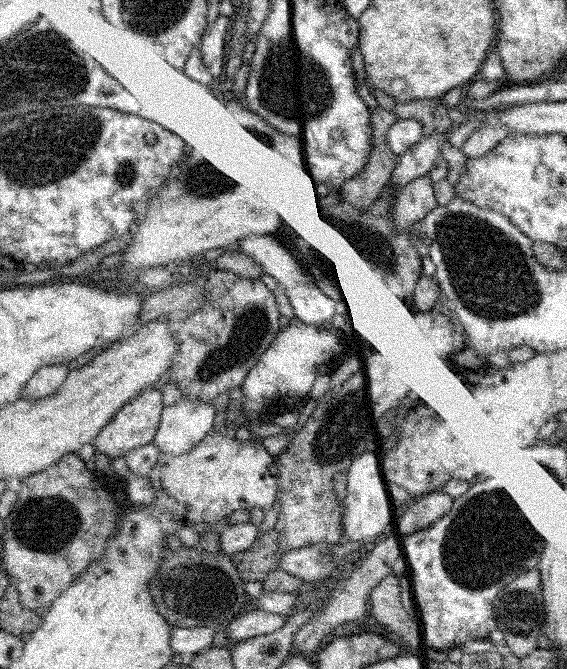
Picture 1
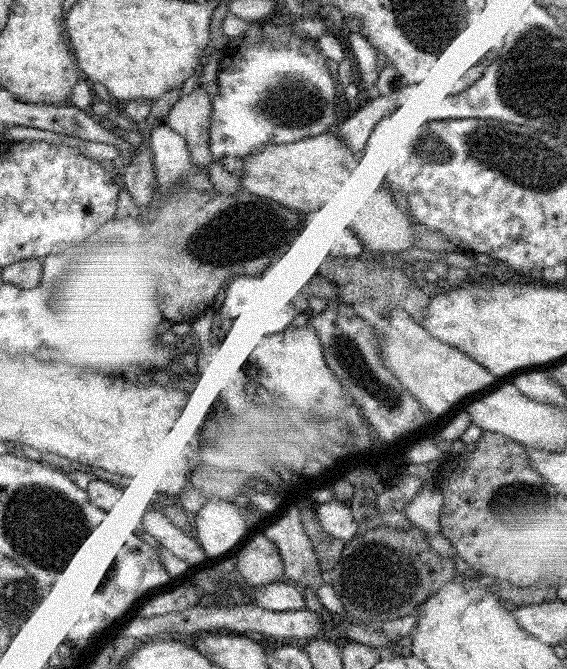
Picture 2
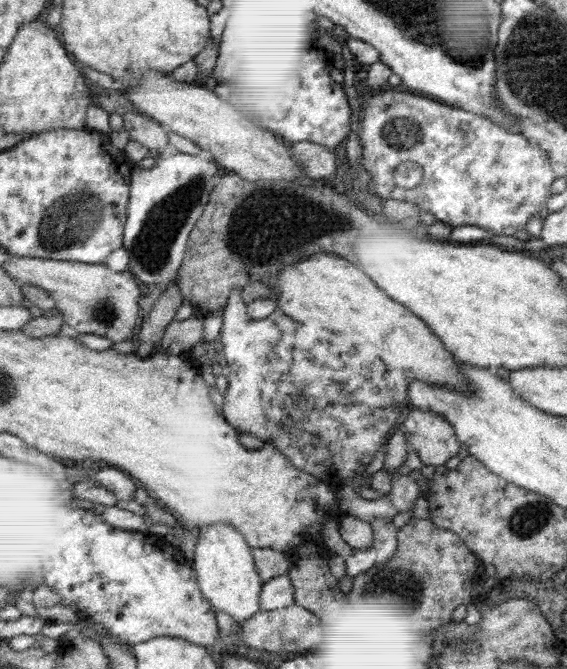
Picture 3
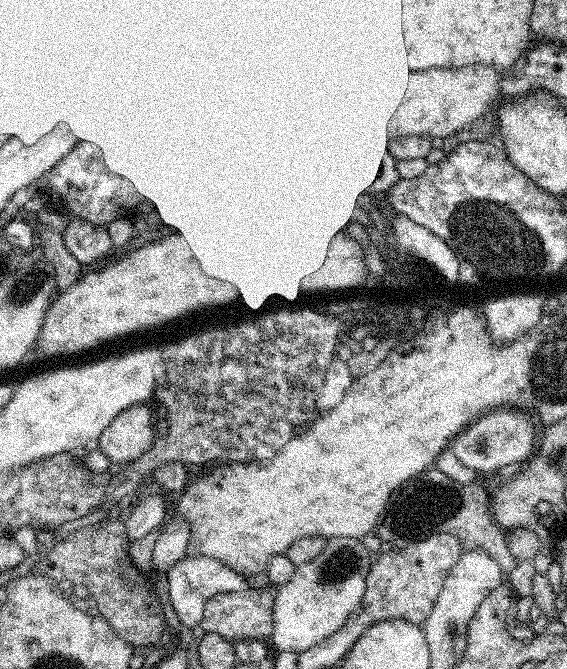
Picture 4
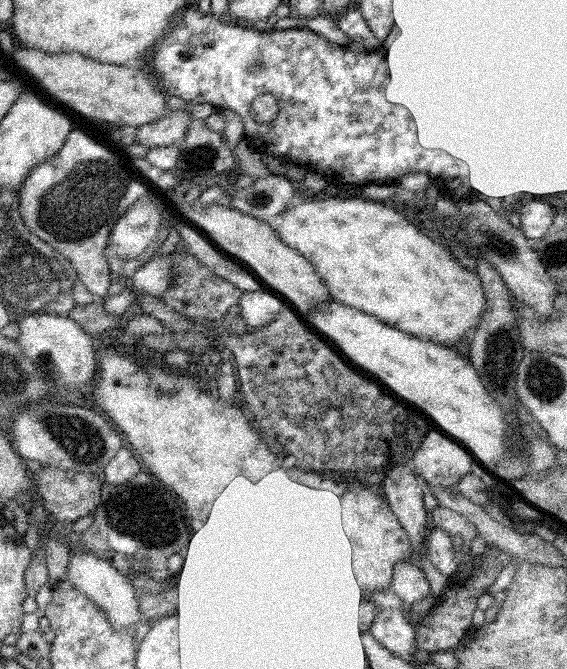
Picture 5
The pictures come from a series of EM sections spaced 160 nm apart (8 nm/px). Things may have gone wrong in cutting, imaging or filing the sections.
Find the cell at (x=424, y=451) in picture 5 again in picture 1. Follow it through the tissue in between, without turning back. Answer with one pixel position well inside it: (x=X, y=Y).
(x=133, y=426)

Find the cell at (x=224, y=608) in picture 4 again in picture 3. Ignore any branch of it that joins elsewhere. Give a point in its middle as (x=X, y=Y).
(x=292, y=630)

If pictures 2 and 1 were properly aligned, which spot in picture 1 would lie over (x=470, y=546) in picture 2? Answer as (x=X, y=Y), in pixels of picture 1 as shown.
(x=88, y=566)

